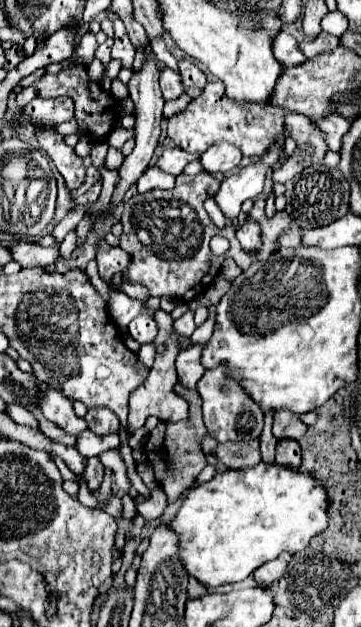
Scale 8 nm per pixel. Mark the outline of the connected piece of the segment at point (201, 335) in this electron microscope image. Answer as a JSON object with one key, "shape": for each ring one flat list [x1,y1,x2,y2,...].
{"shape":[[209,307,209,319,195,329,195,333,191,335,191,345,205,345,211,339,215,327,215,307]]}

